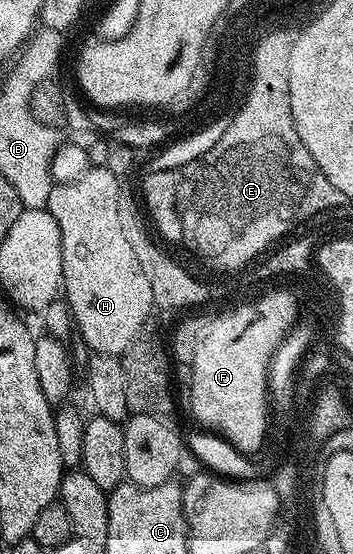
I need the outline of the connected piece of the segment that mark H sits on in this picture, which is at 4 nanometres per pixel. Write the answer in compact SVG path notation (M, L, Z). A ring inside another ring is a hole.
M90 167L72 182L53 184L46 206L61 228L62 293L72 307L78 337L80 333L92 353L108 353L112 357L120 357L141 336L144 313L148 313L150 303L150 282L144 281L142 263L138 263L138 255L134 255L132 238L122 216L120 185L121 178L107 168Z

